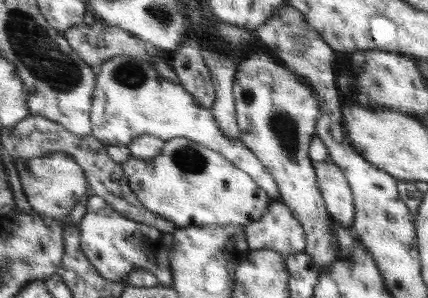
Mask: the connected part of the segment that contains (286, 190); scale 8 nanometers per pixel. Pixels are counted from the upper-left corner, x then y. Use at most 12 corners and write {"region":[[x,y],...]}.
{"region":[[238,55],[239,139],[272,172],[322,272],[339,244],[310,157],[308,82]]}

